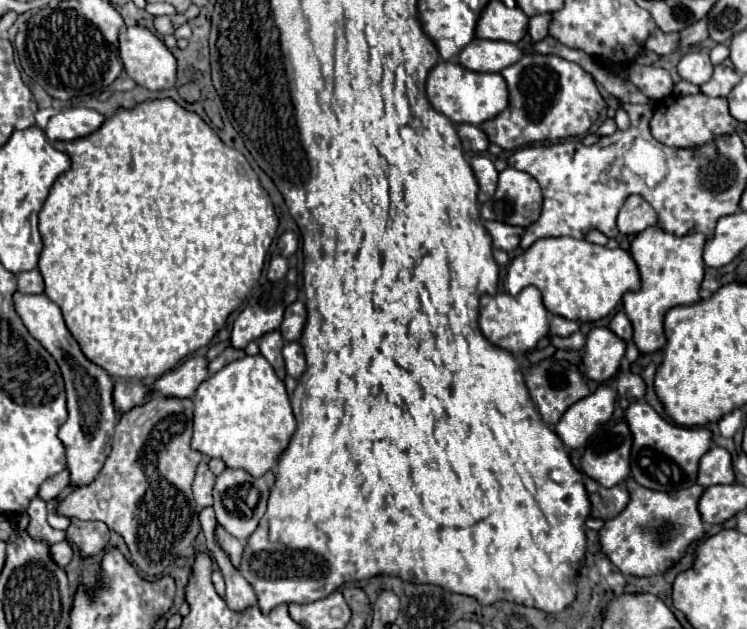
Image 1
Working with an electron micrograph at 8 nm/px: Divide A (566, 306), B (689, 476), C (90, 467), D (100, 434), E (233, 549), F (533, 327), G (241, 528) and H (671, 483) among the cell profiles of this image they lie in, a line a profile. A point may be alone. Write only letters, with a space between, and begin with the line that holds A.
A
B H
C D
E
F
G

